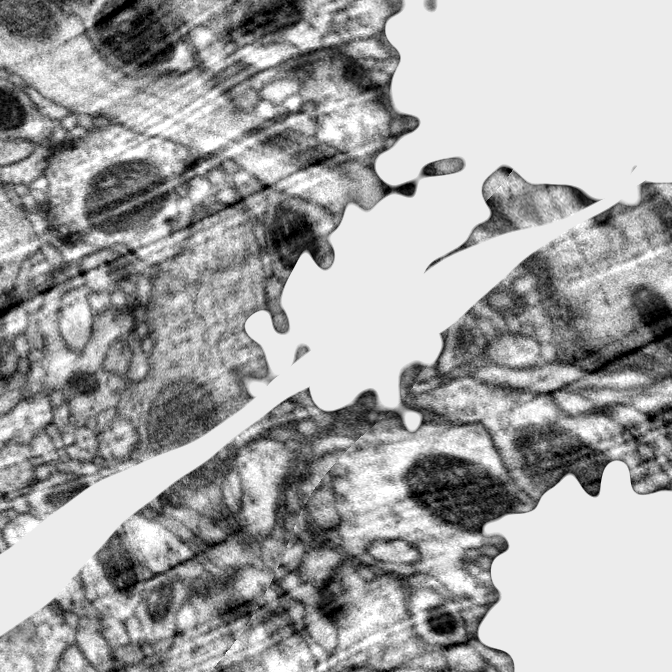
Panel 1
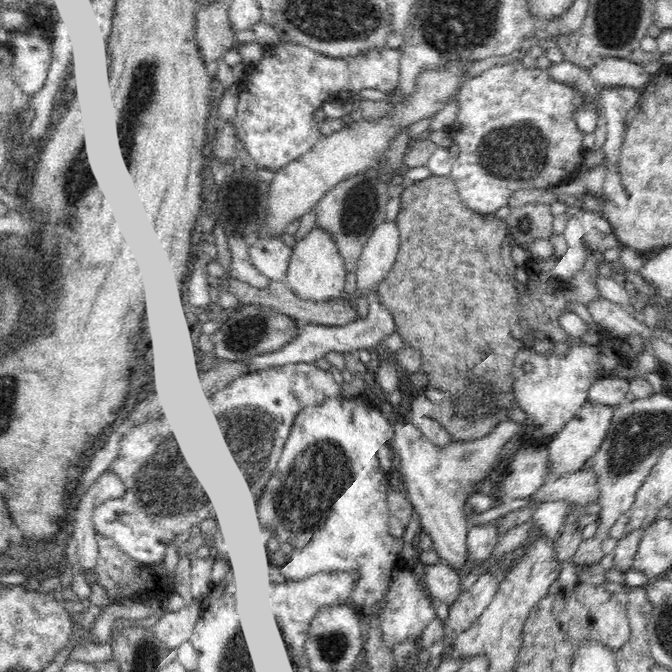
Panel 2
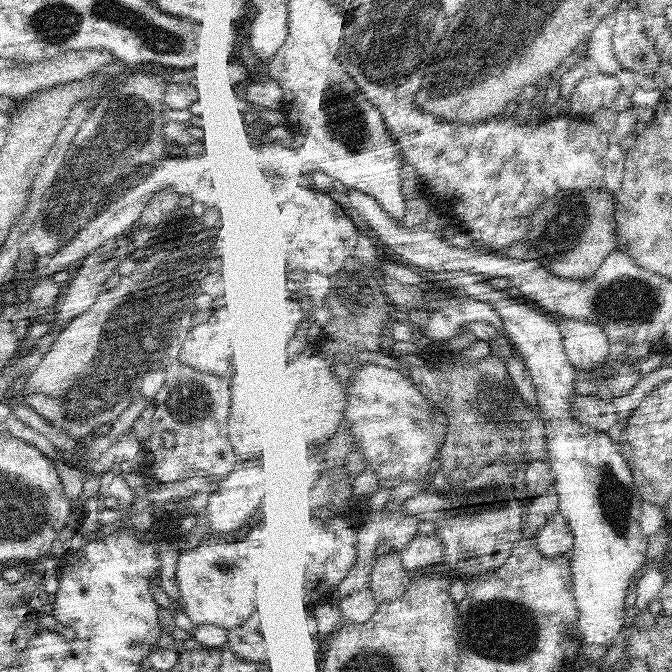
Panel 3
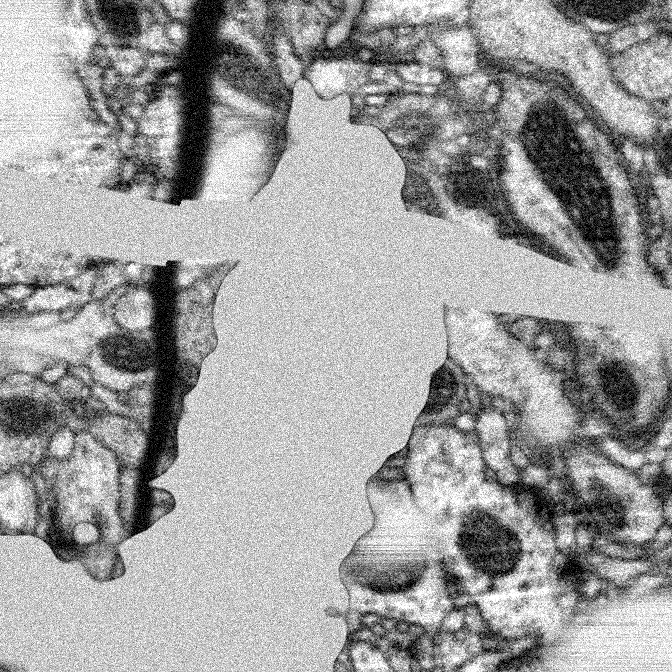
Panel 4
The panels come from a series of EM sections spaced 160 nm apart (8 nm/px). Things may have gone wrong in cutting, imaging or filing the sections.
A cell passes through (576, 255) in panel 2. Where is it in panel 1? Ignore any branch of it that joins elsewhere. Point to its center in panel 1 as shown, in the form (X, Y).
(77, 320)

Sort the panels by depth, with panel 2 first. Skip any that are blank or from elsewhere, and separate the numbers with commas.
2, 1, 4, 3

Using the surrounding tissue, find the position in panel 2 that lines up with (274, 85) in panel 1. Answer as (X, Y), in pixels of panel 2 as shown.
(335, 87)

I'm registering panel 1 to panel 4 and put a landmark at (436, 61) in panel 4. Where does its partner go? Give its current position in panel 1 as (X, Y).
(370, 38)

